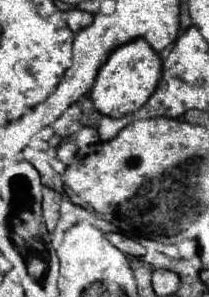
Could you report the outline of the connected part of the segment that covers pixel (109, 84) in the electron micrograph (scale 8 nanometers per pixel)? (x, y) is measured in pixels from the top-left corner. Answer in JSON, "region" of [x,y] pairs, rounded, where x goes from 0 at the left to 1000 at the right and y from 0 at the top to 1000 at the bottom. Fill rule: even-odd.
{"region":[[[656,131],[656,138],[598,145],[579,152],[579,165],[541,165],[541,178],[522,178],[522,192],[502,199],[502,219],[483,219],[483,232],[464,239],[445,300],[426,306],[426,333],[455,374],[512,394],[589,394],[627,374],[646,380],[722,327],[761,253],[770,253],[761,185],[722,165],[703,138]]]}

